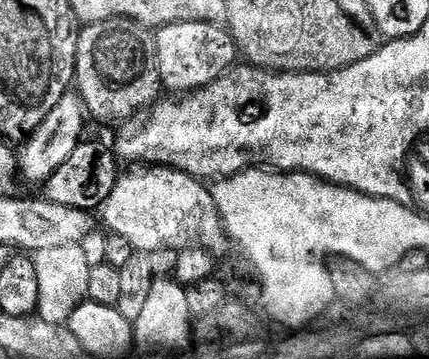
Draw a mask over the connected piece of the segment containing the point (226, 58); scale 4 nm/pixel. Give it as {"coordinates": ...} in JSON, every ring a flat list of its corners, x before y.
{"coordinates":[[171,23,170,25,159,28,159,30,155,32,154,46,156,49,156,68,160,74,160,82,163,90,168,93,191,93,208,87,215,79,220,79,227,73,227,71,231,71,238,59,235,41,232,40,231,35,228,34,227,30,225,30,223,26,214,23]]}

